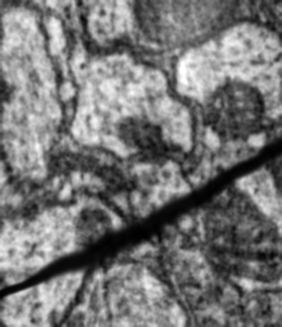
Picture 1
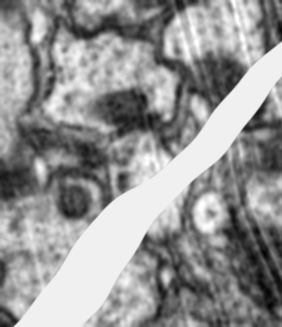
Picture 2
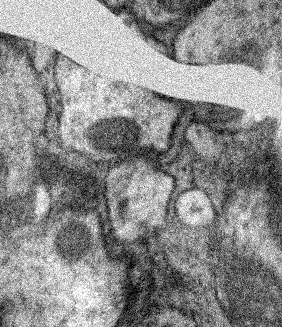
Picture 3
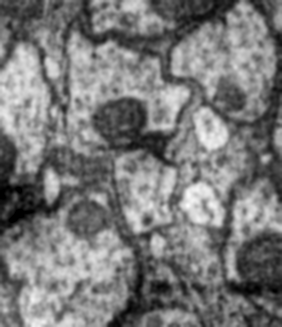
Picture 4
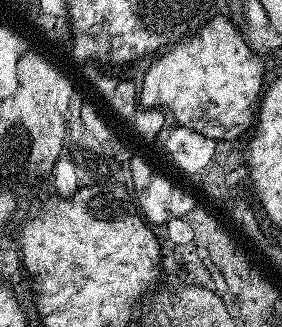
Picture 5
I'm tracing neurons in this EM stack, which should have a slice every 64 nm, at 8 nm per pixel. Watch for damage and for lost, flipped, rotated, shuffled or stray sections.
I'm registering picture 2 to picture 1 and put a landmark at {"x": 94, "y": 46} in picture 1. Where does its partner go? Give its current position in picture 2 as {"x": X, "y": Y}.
{"x": 77, "y": 30}

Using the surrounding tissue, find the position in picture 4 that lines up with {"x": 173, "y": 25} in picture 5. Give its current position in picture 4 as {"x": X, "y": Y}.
{"x": 193, "y": 10}

